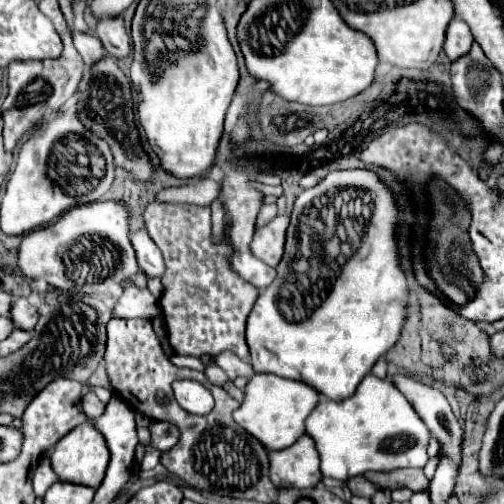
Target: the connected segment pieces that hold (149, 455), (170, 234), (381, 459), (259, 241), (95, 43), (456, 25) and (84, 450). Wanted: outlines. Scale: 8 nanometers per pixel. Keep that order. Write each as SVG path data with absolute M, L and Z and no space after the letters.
M145 447L145 457L143 457L143 461L141 461L141 469L143 469L143 471L153 469L153 467L159 463L159 457L161 457L161 451L159 451L159 449Z
M151 203L145 209L145 229L155 245L161 249L165 259L165 273L161 277L163 295L161 295L161 311L167 325L167 337L177 355L219 355L221 351L231 351L239 359L249 361L249 349L245 343L245 321L251 313L251 307L259 295L259 291L247 281L239 279L229 265L225 263L229 257L229 245L221 241L219 245L211 243L211 211L209 207L187 205L187 203Z
M367 375L353 397L345 401L321 399L305 421L321 455L321 473L347 481L367 471L393 471L397 467L425 467L429 429L415 413L411 403L389 383Z
M287 215L273 217L267 225L257 227L253 241L251 241L251 253L267 263L269 267L275 267L283 257L283 245L285 245L285 231L289 225Z
M75 31L73 33L73 43L75 43L75 49L81 53L87 67L91 67L91 63L97 63L97 59L101 59L105 55L105 49L103 49L101 41L91 33Z
M455 17L447 27L447 39L445 39L443 51L451 61L457 61L461 55L467 55L471 51L471 45L473 45L473 35L467 23Z
M91 421L77 425L63 439L59 439L55 443L55 447L51 451L51 465L53 465L53 471L59 475L61 481L89 485L89 487L97 489L101 485L105 471L107 471L107 465L109 465L109 449L107 449L105 437L101 435L101 431Z

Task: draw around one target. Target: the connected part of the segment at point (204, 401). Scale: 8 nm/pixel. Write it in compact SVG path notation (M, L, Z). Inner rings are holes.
M175 381L173 383L173 391L175 391L175 399L177 403L195 415L205 415L213 409L213 395L209 393L207 387L203 387L197 381Z

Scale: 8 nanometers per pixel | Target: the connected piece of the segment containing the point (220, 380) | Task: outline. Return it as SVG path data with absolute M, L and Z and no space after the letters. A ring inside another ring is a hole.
M209 365L207 369L205 369L205 373L207 373L207 377L209 377L209 381L211 383L215 383L215 385L223 385L229 377L225 375L225 371L223 369L219 369L217 365Z

